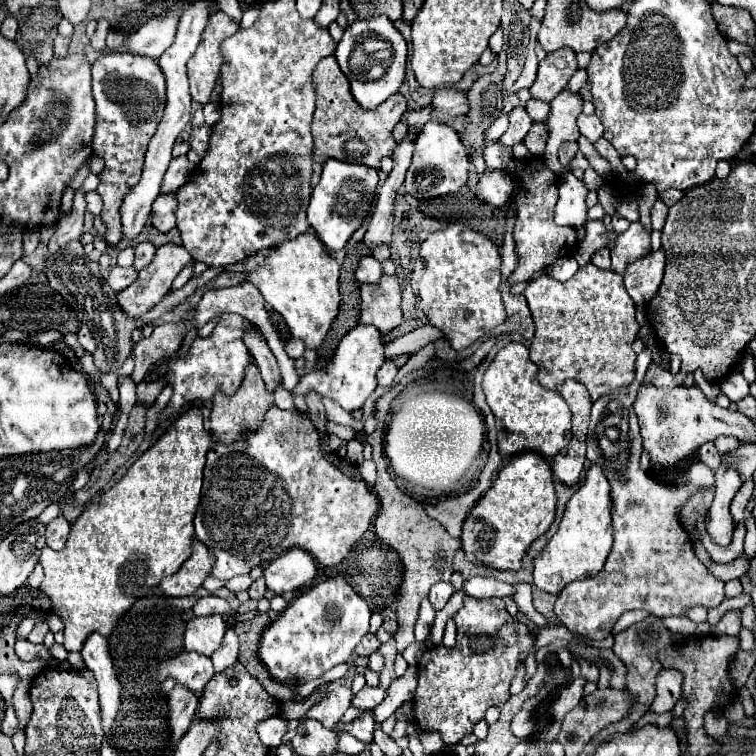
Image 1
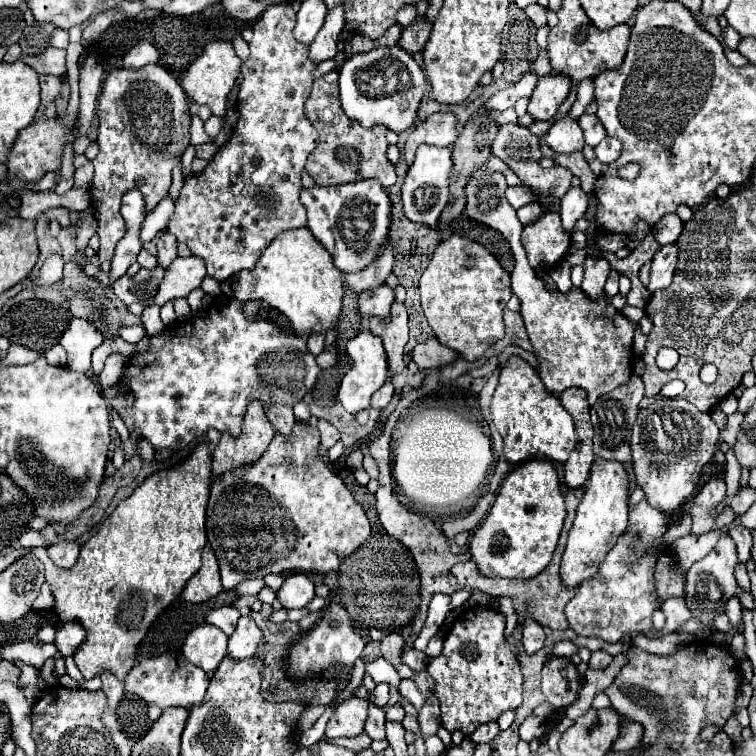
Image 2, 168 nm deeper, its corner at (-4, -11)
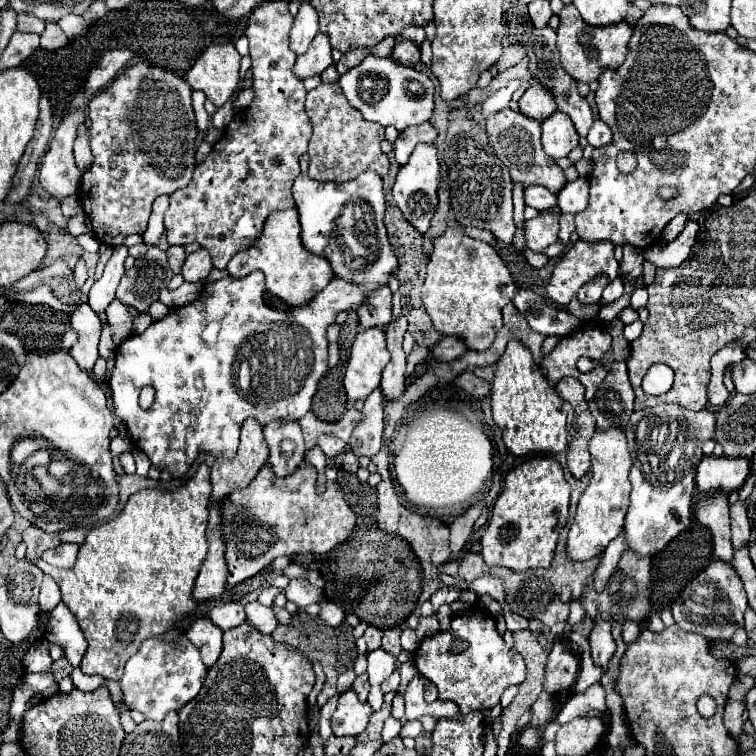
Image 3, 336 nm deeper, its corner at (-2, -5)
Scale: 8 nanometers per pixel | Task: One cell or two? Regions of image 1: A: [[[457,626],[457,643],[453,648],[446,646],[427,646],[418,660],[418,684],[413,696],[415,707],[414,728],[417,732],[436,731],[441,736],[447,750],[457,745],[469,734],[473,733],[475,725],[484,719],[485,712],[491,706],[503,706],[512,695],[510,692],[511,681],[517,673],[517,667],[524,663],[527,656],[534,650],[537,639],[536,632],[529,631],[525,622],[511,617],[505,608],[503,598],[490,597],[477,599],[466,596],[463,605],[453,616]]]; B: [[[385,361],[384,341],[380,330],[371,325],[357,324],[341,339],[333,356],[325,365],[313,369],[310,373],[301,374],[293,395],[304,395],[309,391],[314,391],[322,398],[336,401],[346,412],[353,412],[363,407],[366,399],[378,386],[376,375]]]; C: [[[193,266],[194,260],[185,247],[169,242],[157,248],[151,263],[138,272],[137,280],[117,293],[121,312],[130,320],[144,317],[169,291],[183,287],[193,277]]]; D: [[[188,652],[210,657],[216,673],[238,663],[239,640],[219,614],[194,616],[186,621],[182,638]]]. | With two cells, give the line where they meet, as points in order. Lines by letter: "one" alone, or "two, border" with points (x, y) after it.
A: one
B: one
C: two, border (193, 262), (189, 262), (178, 273), (171, 283), (172, 289)
D: two, border (228, 628), (222, 636), (220, 644), (210, 656)

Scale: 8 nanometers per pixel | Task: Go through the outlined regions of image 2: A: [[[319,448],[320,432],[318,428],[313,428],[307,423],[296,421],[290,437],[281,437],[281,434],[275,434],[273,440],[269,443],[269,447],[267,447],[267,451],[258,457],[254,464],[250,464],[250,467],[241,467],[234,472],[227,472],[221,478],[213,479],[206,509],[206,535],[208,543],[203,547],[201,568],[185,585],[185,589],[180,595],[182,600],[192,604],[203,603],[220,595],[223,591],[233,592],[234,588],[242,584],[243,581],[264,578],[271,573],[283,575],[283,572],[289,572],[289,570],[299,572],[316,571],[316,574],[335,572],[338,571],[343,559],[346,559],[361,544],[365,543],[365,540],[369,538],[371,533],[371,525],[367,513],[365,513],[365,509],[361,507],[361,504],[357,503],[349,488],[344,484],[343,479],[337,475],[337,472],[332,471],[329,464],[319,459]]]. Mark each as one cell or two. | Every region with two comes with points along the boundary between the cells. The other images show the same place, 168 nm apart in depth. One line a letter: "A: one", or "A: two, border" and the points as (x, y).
A: two, border (207, 543), (217, 560), (219, 577), (224, 590)

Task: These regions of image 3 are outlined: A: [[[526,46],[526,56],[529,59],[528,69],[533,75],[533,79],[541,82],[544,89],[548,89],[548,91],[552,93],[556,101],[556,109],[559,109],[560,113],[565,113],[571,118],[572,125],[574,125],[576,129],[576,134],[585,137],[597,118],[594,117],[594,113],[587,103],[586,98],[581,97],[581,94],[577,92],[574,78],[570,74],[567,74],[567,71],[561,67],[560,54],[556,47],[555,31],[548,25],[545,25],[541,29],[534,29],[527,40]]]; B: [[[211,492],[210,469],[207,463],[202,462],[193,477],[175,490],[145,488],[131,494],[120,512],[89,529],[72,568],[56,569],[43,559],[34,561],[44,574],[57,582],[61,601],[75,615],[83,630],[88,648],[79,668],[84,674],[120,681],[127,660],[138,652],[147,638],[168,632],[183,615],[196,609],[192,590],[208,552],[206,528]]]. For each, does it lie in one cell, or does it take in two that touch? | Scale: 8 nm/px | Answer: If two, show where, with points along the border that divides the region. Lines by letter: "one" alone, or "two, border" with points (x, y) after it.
A: one
B: one

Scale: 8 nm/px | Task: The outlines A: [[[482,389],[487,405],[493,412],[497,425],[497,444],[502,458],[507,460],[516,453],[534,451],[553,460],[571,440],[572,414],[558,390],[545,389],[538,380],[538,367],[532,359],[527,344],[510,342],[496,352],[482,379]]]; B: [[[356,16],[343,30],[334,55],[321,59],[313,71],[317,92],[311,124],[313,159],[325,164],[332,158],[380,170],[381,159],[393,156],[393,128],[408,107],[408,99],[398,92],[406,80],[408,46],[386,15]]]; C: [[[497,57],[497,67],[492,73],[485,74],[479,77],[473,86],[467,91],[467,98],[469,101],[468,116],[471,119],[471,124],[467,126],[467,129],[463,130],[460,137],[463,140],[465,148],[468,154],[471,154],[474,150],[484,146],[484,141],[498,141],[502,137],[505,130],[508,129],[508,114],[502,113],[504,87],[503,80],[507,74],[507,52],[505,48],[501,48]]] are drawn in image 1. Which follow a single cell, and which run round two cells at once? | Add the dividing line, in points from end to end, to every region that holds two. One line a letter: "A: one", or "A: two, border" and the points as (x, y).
A: one
B: two, border (334, 55), (337, 66), (348, 81), (352, 96), (363, 107), (374, 108), (397, 92)
C: two, border (502, 114), (484, 131), (484, 140)

